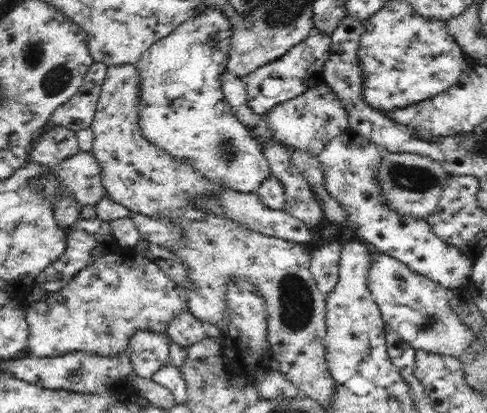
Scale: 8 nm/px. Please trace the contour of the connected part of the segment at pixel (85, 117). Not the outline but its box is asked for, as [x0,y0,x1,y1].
[27,61,108,155]

